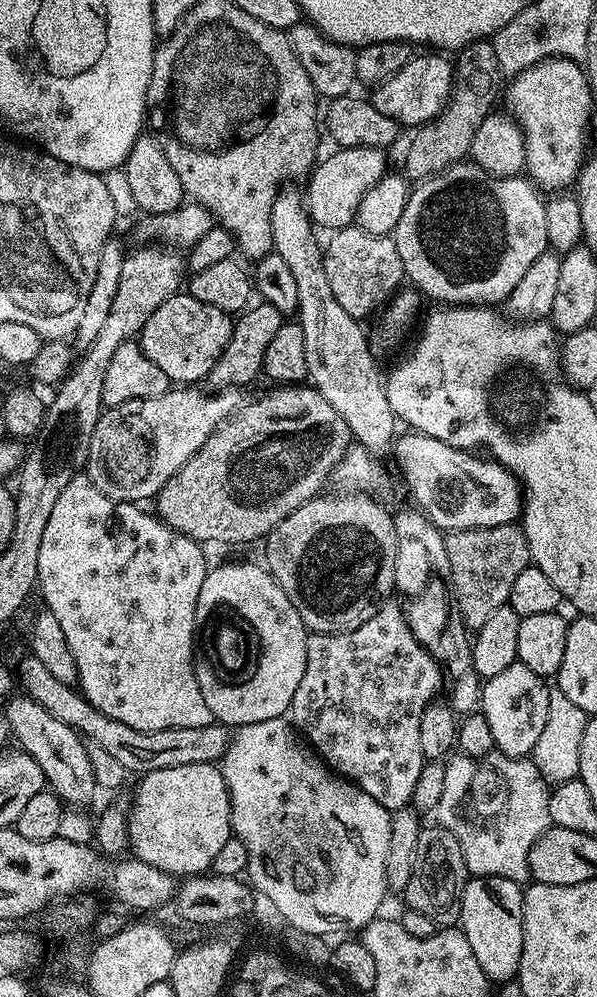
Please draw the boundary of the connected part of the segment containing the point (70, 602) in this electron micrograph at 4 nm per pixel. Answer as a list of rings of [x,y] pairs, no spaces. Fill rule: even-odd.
[[[81,470],[75,476],[70,478],[70,482],[66,482],[66,488],[62,490],[62,494],[58,494],[58,502],[54,502],[54,510],[50,513],[50,518],[46,521],[46,530],[42,534],[42,546],[38,550],[38,592],[44,595],[43,607],[54,614],[54,618],[58,618],[58,626],[62,630],[62,634],[66,638],[66,646],[70,650],[70,654],[74,658],[74,666],[76,667],[76,679],[78,681],[78,691],[80,695],[85,696],[90,702],[90,706],[94,706],[98,710],[102,710],[102,714],[106,714],[110,718],[118,718],[118,722],[126,722],[126,726],[134,726],[134,730],[170,730],[174,726],[206,726],[213,723],[212,715],[210,714],[210,706],[206,706],[206,698],[202,698],[202,690],[196,681],[197,665],[192,664],[192,652],[194,656],[194,645],[198,640],[198,627],[196,628],[196,607],[202,604],[200,595],[202,594],[202,582],[206,578],[210,564],[209,561],[204,561],[204,552],[197,541],[191,540],[186,534],[175,532],[172,527],[164,523],[159,516],[151,511],[143,512],[141,505],[136,502],[126,500],[115,500],[109,496],[104,496],[102,490],[98,490],[98,486],[94,486],[94,482],[90,479],[87,471]]]

